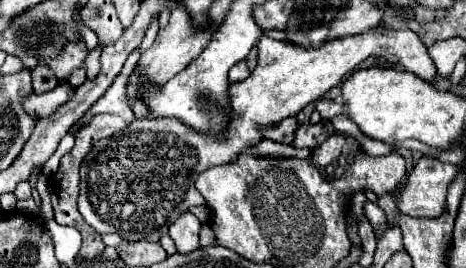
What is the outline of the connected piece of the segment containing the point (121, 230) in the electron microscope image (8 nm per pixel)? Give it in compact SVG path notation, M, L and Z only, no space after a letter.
M375 28L375 30L369 30L365 34L357 34L357 36L345 36L345 38L337 38L337 40L329 40L325 42L321 48L301 48L301 46L293 46L293 44L287 44L287 42L277 42L277 40L271 40L267 36L261 36L259 42L257 42L257 66L255 70L251 72L251 76L247 80L241 80L241 82L235 82L235 84L229 84L229 102L233 106L233 122L229 122L229 134L225 134L225 138L205 138L205 134L197 134L197 130L189 130L189 126L185 126L183 122L177 122L175 118L145 118L145 120L135 120L131 122L123 132L111 136L111 138L105 138L101 140L97 146L93 146L93 150L85 156L83 164L81 164L81 190L79 190L79 212L83 214L83 218L87 220L89 226L93 226L99 234L107 234L107 232L115 232L119 234L123 240L149 240L149 242L159 242L159 238L163 234L167 234L169 230L169 224L173 224L183 212L187 212L189 206L193 204L201 204L201 194L197 192L195 188L195 180L197 180L197 174L201 174L203 170L211 168L211 166L219 166L219 164L229 164L229 162L235 162L235 158L239 154L243 154L249 146L253 146L253 142L261 142L265 140L265 136L261 134L261 128L263 126L275 126L279 124L281 120L289 118L289 116L297 116L307 104L319 100L325 92L329 92L333 86L339 86L343 82L343 76L347 76L359 62L363 62L365 58L369 56L383 56L387 62L407 70L407 72L413 72L417 74L419 78L423 78L425 82L435 82L435 76L437 76L437 68L431 60L431 56L427 54L427 48L425 44L419 40L419 36L411 30L383 30L383 28Z

